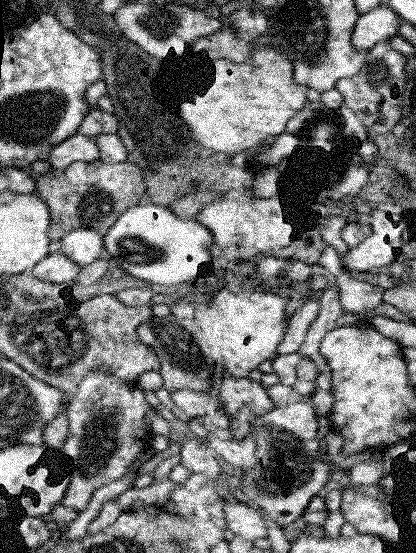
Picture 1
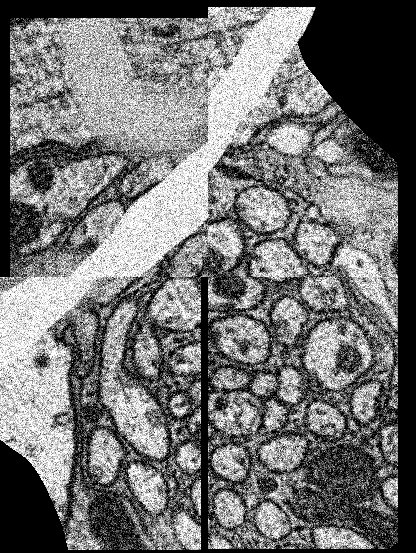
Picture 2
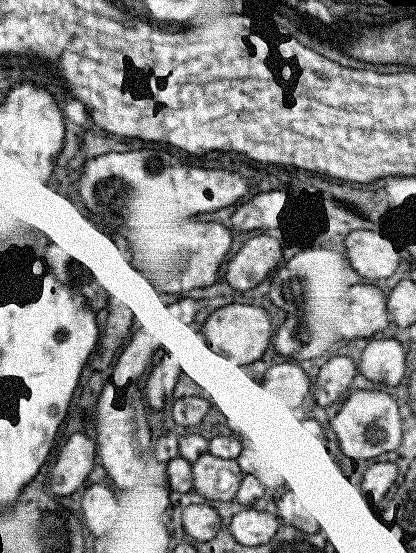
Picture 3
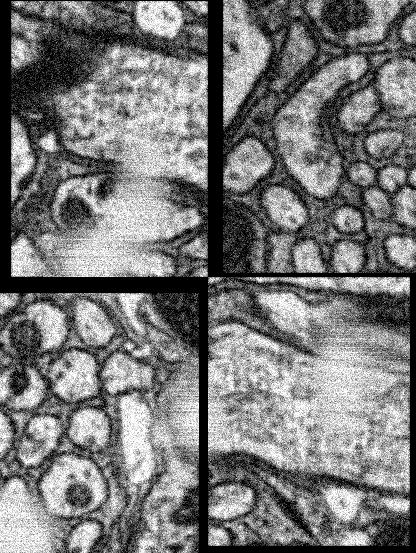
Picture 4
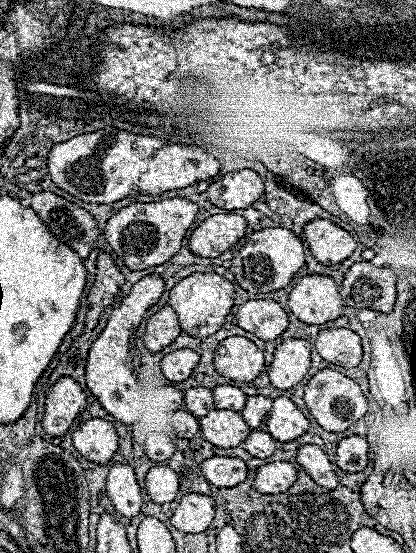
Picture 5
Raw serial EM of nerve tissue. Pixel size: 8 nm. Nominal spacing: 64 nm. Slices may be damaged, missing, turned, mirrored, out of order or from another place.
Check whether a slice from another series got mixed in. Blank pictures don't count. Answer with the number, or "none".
1

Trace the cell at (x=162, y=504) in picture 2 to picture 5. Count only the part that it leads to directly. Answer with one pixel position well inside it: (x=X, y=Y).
(x=97, y=440)

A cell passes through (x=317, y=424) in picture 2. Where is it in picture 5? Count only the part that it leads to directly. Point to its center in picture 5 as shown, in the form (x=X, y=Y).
(x=310, y=457)

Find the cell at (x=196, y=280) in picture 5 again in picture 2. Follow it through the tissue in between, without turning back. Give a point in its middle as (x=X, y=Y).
(x=178, y=305)

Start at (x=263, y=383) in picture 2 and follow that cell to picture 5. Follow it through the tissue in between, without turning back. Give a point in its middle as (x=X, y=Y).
(x=256, y=409)

